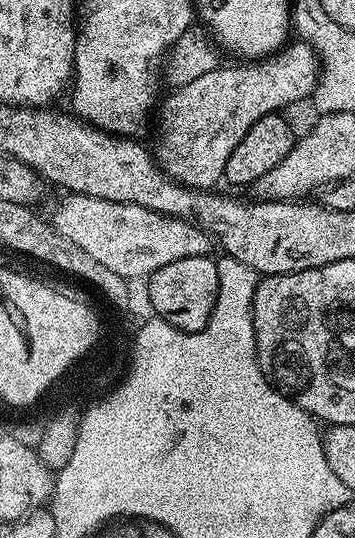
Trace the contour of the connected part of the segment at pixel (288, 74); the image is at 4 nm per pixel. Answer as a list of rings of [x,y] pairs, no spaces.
[[[300,39],[286,44],[270,58],[244,64],[247,65],[244,68],[239,66],[242,64],[233,64],[237,65],[230,69],[218,67],[191,83],[174,88],[173,94],[166,101],[164,98],[156,110],[155,161],[180,185],[202,191],[216,190],[220,186],[217,184],[222,184],[231,151],[239,147],[243,135],[251,131],[257,120],[269,113],[285,111],[288,105],[304,97],[312,98],[323,76],[321,58]]]

